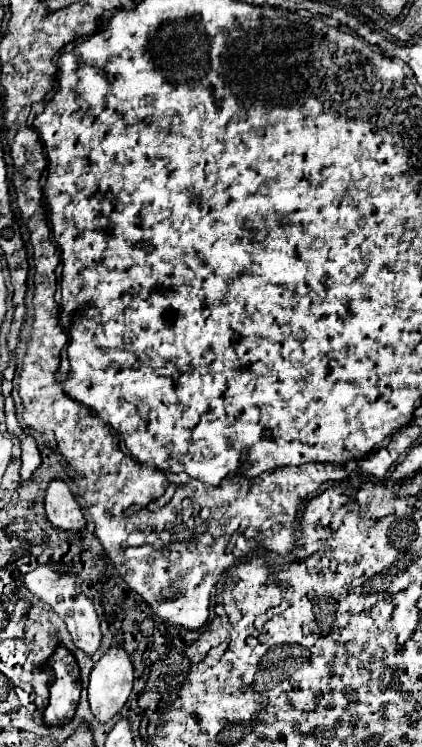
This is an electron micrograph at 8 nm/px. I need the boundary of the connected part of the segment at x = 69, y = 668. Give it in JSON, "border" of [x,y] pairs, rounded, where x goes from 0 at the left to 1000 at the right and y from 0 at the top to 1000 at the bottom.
{"border":[[[140,861],[116,888],[126,893],[126,912],[116,920],[121,933],[107,949],[107,968],[140,971],[173,960],[178,944],[187,941],[187,928],[192,928],[187,893],[182,882],[149,861]]]}

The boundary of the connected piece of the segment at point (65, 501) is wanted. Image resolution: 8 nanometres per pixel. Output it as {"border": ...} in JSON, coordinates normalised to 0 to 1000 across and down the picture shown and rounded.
{"border":[[[126,641],[111,652],[107,687],[111,687],[111,695],[140,708],[192,711],[201,705],[201,692],[192,679],[178,671],[164,652],[154,649],[154,644],[145,641]]]}

